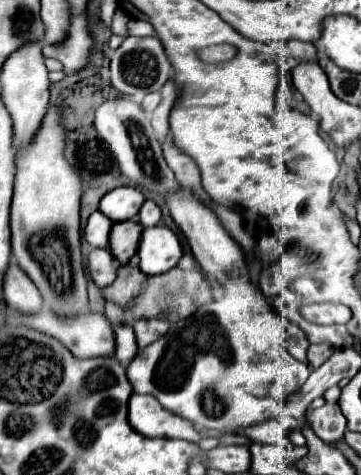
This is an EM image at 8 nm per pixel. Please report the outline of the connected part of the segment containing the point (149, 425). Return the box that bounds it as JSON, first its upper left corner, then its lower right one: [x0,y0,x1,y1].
[128,394,200,442]

